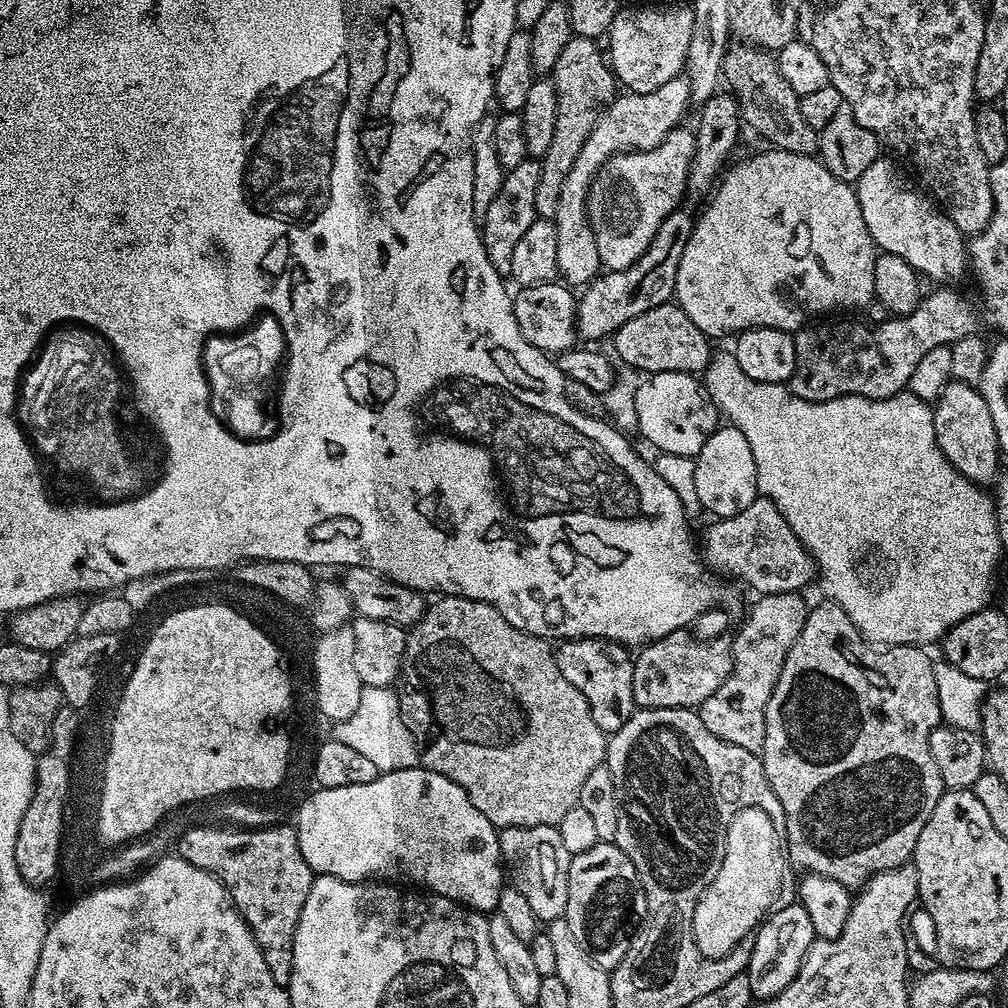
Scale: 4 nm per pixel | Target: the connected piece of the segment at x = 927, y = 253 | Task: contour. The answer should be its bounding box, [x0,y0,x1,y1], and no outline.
[854,158,968,282]

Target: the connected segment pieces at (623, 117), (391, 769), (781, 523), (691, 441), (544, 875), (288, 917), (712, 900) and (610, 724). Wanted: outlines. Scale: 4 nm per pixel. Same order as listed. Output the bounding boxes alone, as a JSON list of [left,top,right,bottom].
[[554,75,692,286],[334,688,420,774],[702,498,817,596],[636,372,722,458],[499,826,572,922],[178,822,314,985],[692,808,786,958],[555,636,634,734]]

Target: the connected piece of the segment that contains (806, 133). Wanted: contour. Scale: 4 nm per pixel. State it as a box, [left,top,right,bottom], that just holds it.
[722,43,820,156]

